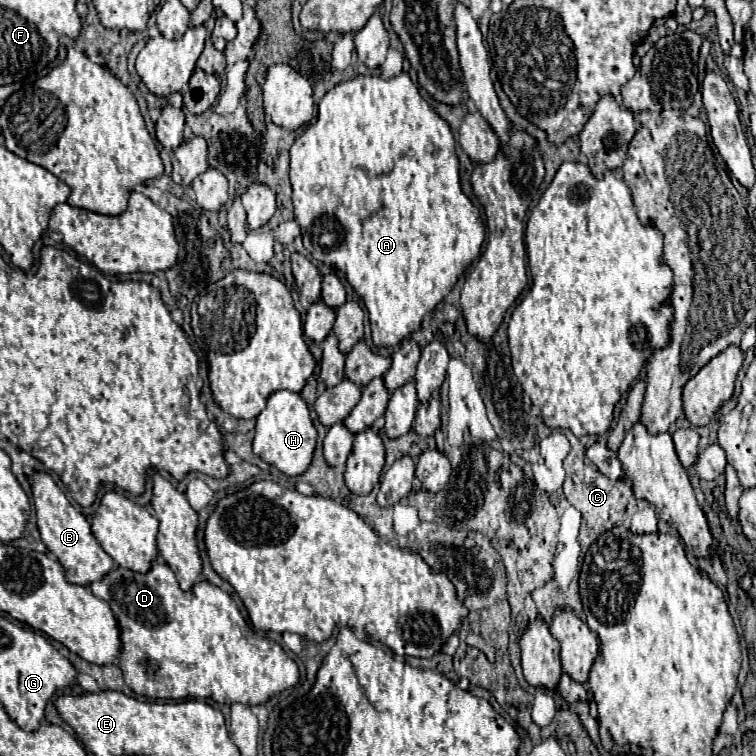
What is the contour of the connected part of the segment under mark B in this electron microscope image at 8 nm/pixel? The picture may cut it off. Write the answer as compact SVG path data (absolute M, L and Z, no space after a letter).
M34 472L30 476L30 484L32 484L32 492L34 492L34 506L36 506L36 518L38 518L42 542L64 566L66 580L70 584L90 586L90 584L102 580L106 574L110 574L116 568L114 560L102 550L102 546L98 544L98 540L92 534L90 522L68 502L66 494L52 480L52 476L46 472Z

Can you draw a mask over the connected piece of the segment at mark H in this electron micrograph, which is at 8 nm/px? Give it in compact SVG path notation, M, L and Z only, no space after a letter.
M290 390L274 392L268 398L266 408L256 418L256 436L254 436L254 454L264 462L276 466L286 476L302 474L310 462L316 448L316 428L310 418L310 410L300 394Z

